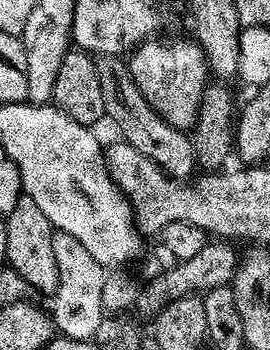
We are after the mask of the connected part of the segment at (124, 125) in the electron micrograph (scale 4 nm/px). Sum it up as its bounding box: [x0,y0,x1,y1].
[95,54,197,180]

